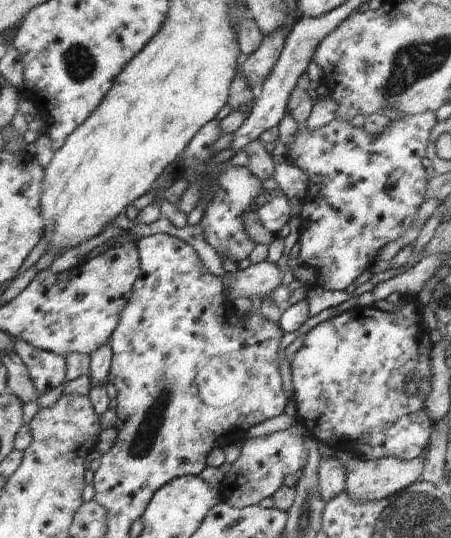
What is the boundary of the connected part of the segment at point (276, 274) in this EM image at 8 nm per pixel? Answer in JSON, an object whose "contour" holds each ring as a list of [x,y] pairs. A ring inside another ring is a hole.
{"contour":[[[263,261],[258,264],[252,264],[244,270],[237,269],[235,272],[226,272],[228,274],[228,284],[230,287],[226,287],[229,294],[229,301],[234,301],[238,298],[246,298],[249,296],[257,295],[264,296],[271,294],[274,290],[277,290],[282,286],[282,272],[276,264],[270,264],[270,262]]]}

